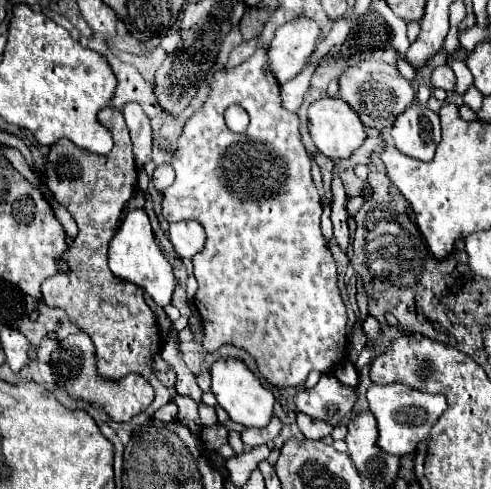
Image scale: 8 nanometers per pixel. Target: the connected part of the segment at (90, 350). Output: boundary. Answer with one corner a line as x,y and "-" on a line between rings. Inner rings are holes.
82,331
76,333
76,335
70,335
70,337
66,337
64,341
58,343
56,351
52,353
50,367
52,367
52,373
56,377
56,383
64,391
68,391
76,399
100,403
104,407
104,411
112,417
112,421
118,421
118,423
130,421
134,415
142,413
154,399
152,385
140,373
130,373
130,375
122,377
120,381
112,381
112,379
100,377
100,373
96,369
96,349
94,349
94,343

